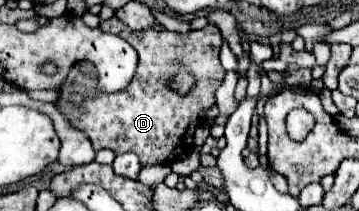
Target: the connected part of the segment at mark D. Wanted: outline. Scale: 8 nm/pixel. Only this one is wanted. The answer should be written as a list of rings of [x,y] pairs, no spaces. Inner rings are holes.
[[[116,16],[102,21],[99,28],[124,38],[137,51],[138,70],[134,74],[134,82],[130,82],[130,86],[118,94],[94,94],[94,64],[88,60],[76,62],[70,68],[66,82],[58,88],[58,110],[76,130],[84,132],[90,138],[94,150],[110,148],[114,154],[134,152],[144,166],[164,164],[170,162],[170,158],[188,152],[192,148],[194,130],[200,124],[200,112],[214,104],[214,90],[222,84],[226,72],[218,60],[222,44],[220,30],[214,24],[208,24],[206,28],[190,34],[178,34],[170,30],[130,30]],[[172,62],[186,62],[186,66],[190,66],[190,72],[196,76],[194,92],[180,96],[164,84],[166,76],[172,74]],[[72,92],[82,92],[84,96],[88,96],[86,104],[72,106],[68,102],[68,96]]]

